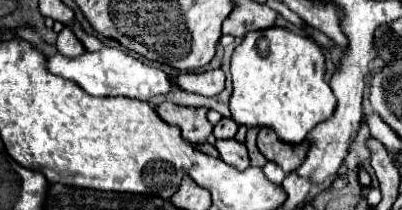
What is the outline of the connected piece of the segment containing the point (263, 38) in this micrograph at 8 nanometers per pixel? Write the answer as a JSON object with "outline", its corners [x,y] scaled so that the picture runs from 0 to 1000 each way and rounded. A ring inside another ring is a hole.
{"outline":[[[669,124],[604,171],[575,267],[575,543],[590,590],[669,600],[704,676],[744,686],[759,648],[828,543],[838,495],[808,371],[803,229],[704,124]]]}

